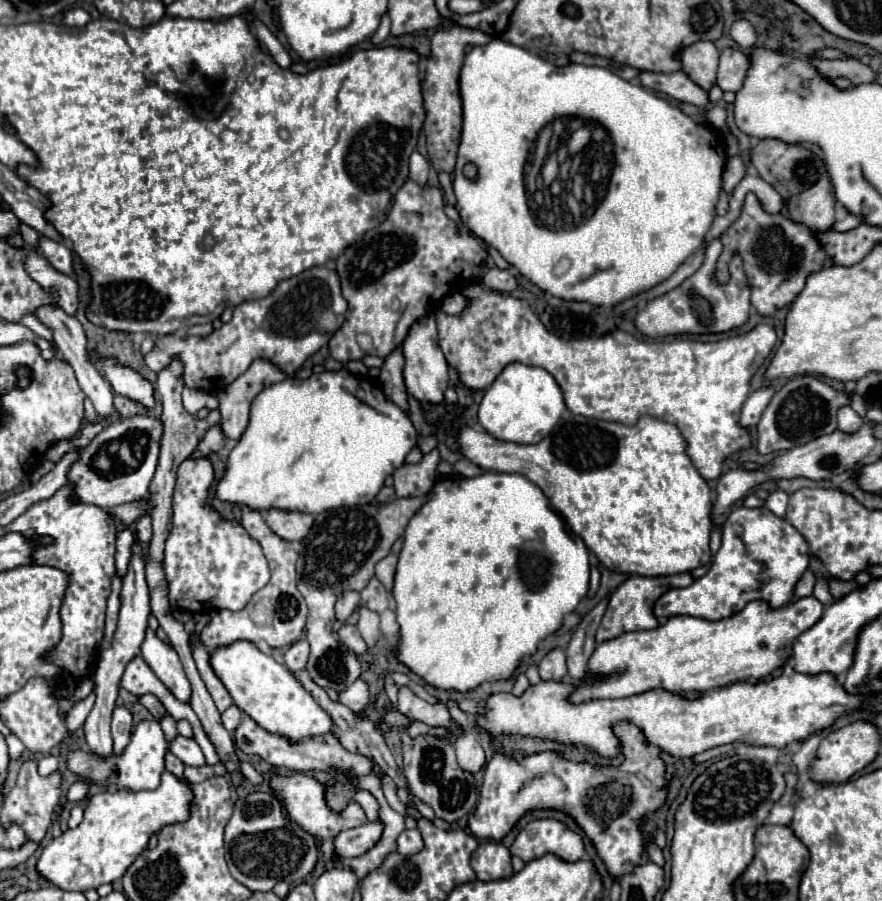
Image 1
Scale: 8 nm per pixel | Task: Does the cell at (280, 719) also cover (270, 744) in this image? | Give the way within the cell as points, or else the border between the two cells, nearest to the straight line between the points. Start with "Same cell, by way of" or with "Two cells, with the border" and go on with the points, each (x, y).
Two cells, with the border (242, 714), (247, 714), (251, 717), (267, 733), (286, 737), (293, 743), (298, 743), (304, 738), (326, 738), (333, 735)

